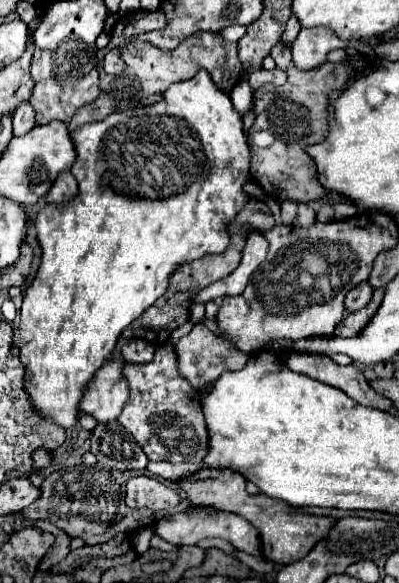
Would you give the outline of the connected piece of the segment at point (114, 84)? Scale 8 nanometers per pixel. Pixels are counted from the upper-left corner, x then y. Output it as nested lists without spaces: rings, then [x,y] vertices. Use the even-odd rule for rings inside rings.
[[[196,32],[188,38],[184,38],[176,50],[172,50],[170,54],[154,48],[152,44],[128,44],[120,50],[124,62],[128,64],[126,70],[132,70],[132,74],[120,74],[118,78],[116,76],[110,76],[110,74],[102,74],[100,76],[100,96],[90,104],[90,106],[84,106],[76,112],[76,116],[70,120],[70,130],[76,130],[80,128],[82,124],[88,124],[88,122],[98,122],[98,120],[104,120],[108,114],[116,112],[116,110],[128,110],[128,108],[134,108],[134,106],[148,106],[148,104],[156,104],[160,98],[162,98],[162,92],[166,92],[166,88],[174,82],[182,82],[182,80],[190,80],[194,74],[198,74],[200,70],[206,70],[212,80],[216,82],[216,86],[230,94],[232,88],[242,80],[242,72],[244,72],[244,66],[240,64],[240,58],[238,58],[238,46],[236,44],[226,44],[222,40],[220,34],[214,34],[214,32]]]

